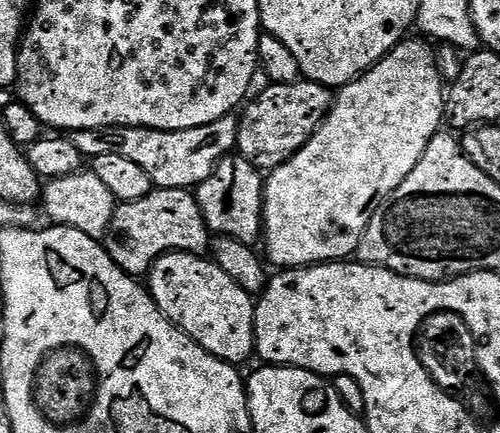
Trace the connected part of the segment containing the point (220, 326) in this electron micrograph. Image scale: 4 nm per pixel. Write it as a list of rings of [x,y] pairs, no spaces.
[[[170,251],[151,265],[149,279],[148,290],[156,306],[209,355],[215,355],[225,363],[242,365],[249,355],[255,354],[255,300],[240,289],[240,285],[236,285],[236,281],[232,281],[232,277],[228,277],[213,258],[188,251]]]

